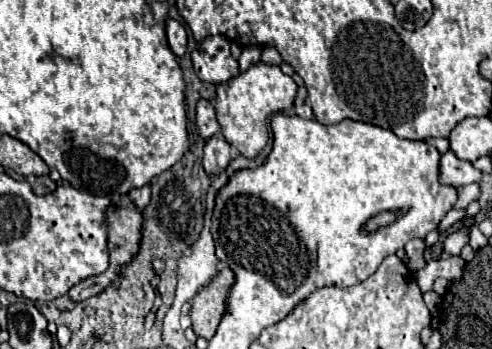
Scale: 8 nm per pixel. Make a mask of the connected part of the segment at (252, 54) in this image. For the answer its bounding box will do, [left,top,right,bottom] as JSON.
[238,46,261,72]

